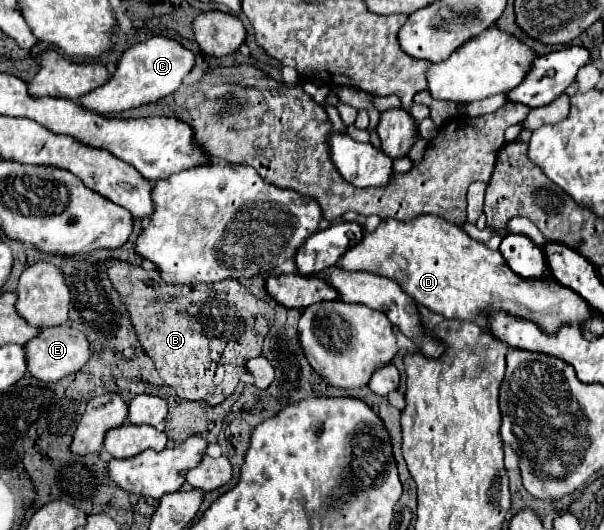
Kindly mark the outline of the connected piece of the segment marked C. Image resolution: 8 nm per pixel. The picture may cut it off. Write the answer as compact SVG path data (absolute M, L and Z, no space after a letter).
M153 35L147 41L131 45L121 61L109 83L93 89L89 95L81 99L81 105L89 111L107 115L107 113L119 113L131 107L139 107L145 103L153 103L165 95L175 93L183 79L191 73L195 67L195 53L187 47L183 47L179 41L165 37L165 35Z

